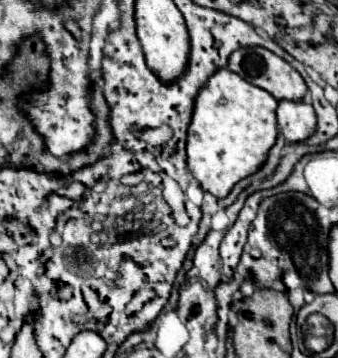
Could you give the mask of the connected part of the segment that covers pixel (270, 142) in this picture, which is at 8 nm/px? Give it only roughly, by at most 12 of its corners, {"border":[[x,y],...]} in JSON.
{"border":[[220,69],[196,97],[188,169],[224,199],[266,163],[278,101]]}

